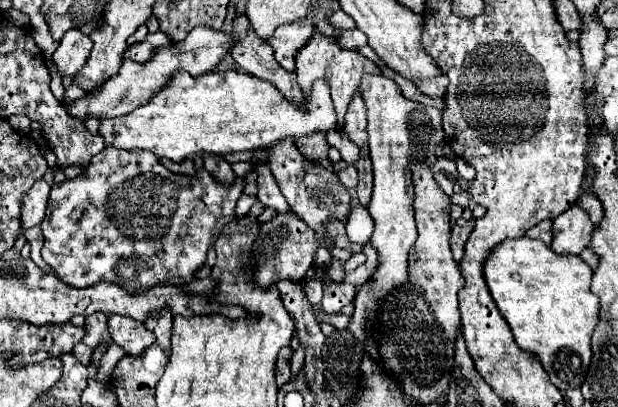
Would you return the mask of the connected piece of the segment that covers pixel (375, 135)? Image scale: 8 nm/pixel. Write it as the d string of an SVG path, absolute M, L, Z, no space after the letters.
M365 76L361 84L361 96L367 106L367 134L369 134L369 156L373 162L373 172L375 172L375 188L373 188L373 198L369 204L369 214L375 222L375 230L371 236L373 248L381 256L381 264L371 276L369 282L365 282L359 288L357 300L355 300L355 314L351 324L347 326L355 338L365 338L365 322L371 322L371 330L375 332L375 310L379 298L389 294L393 286L399 286L407 278L407 254L417 240L417 228L415 228L415 218L413 218L413 180L411 180L411 170L409 170L409 160L411 158L427 158L429 150L435 150L439 142L443 142L443 130L441 130L441 110L425 110L421 104L411 102L401 96L397 84L385 76Z

